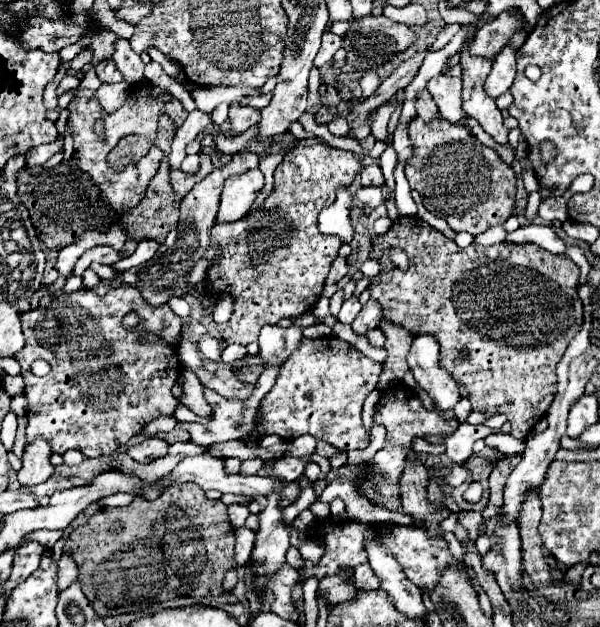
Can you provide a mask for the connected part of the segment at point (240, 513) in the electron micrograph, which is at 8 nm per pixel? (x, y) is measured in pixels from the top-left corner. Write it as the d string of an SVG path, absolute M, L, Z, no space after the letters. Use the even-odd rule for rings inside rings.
M234 504L227 506L229 521L234 529L243 527L250 512L248 507Z

